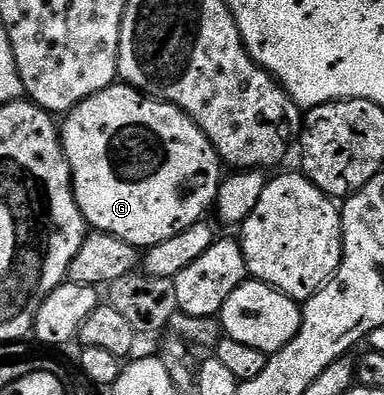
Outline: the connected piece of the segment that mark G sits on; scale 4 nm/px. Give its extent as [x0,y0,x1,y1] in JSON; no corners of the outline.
[60,84,224,248]

